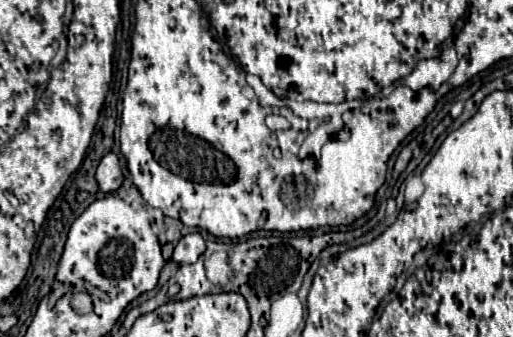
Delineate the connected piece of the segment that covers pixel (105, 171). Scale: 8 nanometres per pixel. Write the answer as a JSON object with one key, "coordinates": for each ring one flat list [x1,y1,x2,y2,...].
{"coordinates":[[109,152,103,156,103,160,99,162,99,168,97,168,97,184,103,192,115,192,121,182,123,182,123,174,121,174,121,166,119,166,119,158]]}

